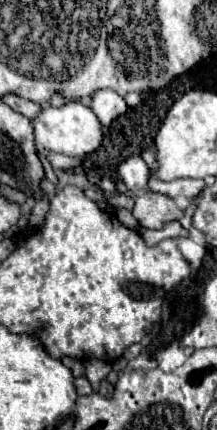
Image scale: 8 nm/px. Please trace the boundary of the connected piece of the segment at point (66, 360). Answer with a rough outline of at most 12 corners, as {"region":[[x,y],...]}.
{"region":[[63,357],[60,361],[70,368],[73,376],[85,376],[82,360]]}

